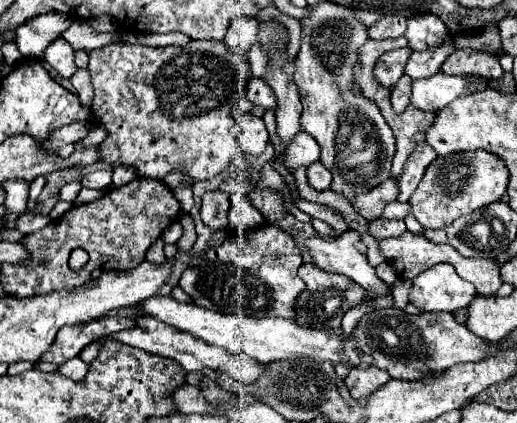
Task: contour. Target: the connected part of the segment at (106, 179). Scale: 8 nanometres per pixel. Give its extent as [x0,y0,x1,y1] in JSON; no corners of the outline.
[82,169,112,189]

